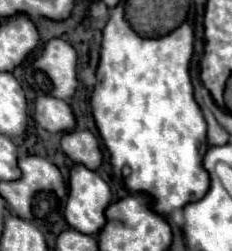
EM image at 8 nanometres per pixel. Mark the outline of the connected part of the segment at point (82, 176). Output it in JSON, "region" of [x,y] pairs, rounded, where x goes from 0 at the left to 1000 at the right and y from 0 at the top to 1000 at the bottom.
{"region":[[[358,657],[306,673],[280,873],[315,912],[366,936],[418,936],[453,896],[470,801],[478,753],[409,681]]]}

